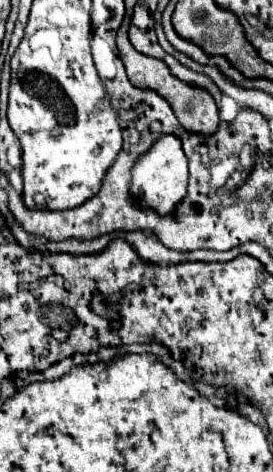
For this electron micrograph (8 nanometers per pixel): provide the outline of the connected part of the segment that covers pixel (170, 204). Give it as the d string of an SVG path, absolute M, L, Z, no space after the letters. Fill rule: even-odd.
M166 133L160 135L154 145L136 159L132 167L132 195L142 199L144 207L154 207L158 215L168 215L184 199L188 185L188 159L182 151L180 137Z

